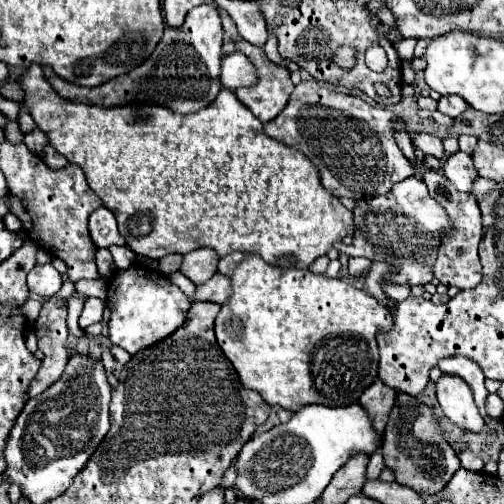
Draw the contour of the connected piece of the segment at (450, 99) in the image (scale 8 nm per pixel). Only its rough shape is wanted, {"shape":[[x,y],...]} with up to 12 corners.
{"shape":[[442,95],[438,111],[460,117],[468,103],[460,95]]}

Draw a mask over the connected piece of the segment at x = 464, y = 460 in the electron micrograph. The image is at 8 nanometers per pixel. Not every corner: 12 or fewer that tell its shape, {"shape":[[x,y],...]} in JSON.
{"shape":[[458,453],[460,465],[468,471],[482,471],[482,459],[468,453]]}

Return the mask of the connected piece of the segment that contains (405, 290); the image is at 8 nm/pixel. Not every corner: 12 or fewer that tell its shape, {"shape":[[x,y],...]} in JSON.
{"shape":[[382,281],[384,293],[394,301],[410,295],[410,285]]}

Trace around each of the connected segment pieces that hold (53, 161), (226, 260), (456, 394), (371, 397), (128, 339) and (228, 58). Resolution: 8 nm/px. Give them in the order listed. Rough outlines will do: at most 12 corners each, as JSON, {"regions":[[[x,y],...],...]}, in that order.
{"regions":[[[50,143],[44,147],[42,159],[50,169],[68,167]],[[230,253],[218,261],[218,273],[230,277],[242,253]],[[456,375],[436,385],[444,415],[460,429],[486,427],[472,389]],[[372,383],[360,405],[378,435],[384,433],[396,389]],[[116,271],[114,345],[132,355],[176,331],[190,299],[162,273]],[[240,51],[222,57],[218,81],[226,89],[250,87],[256,71]]]}

